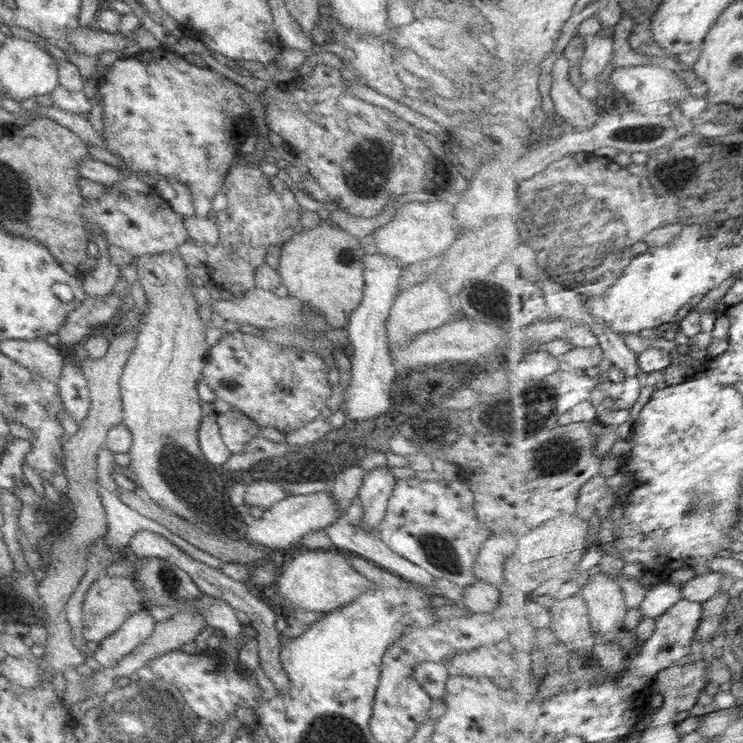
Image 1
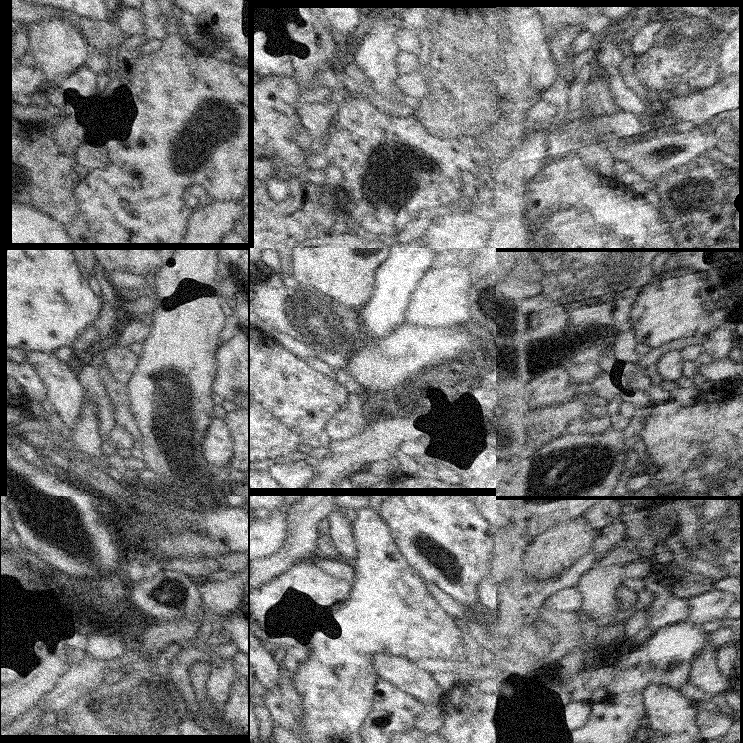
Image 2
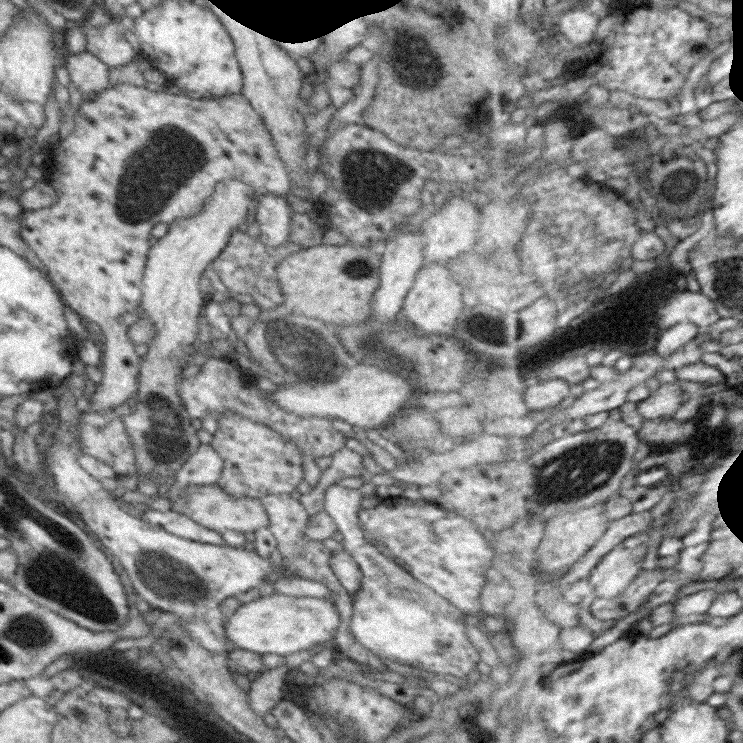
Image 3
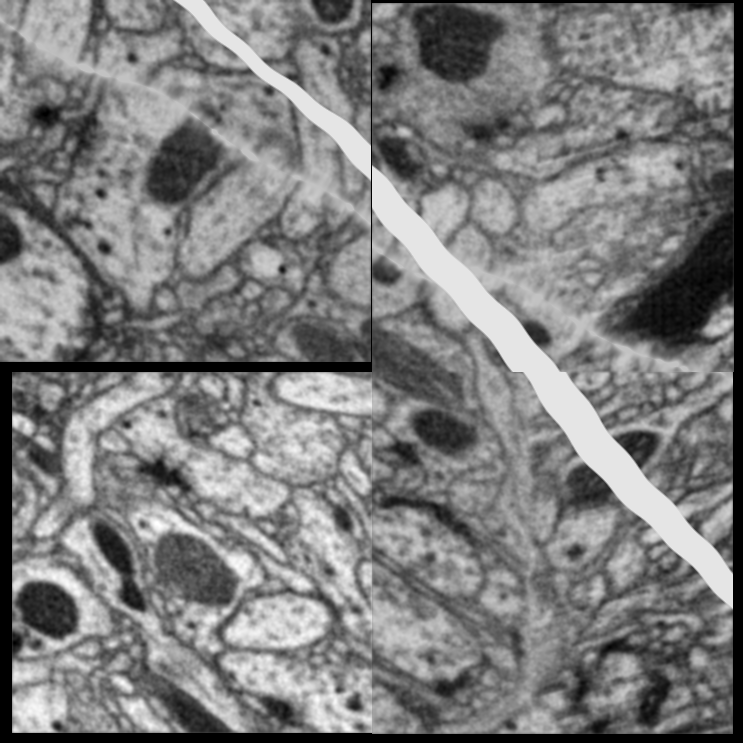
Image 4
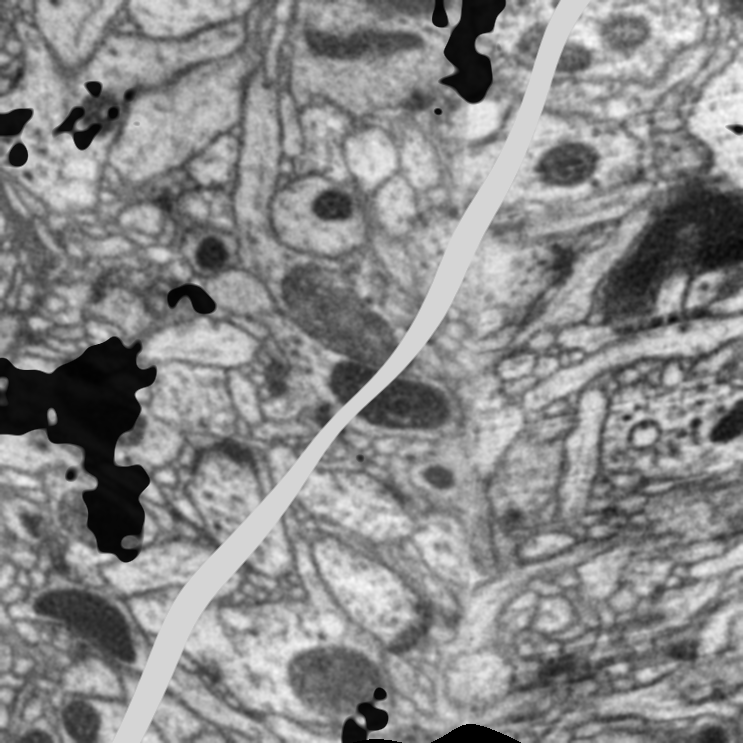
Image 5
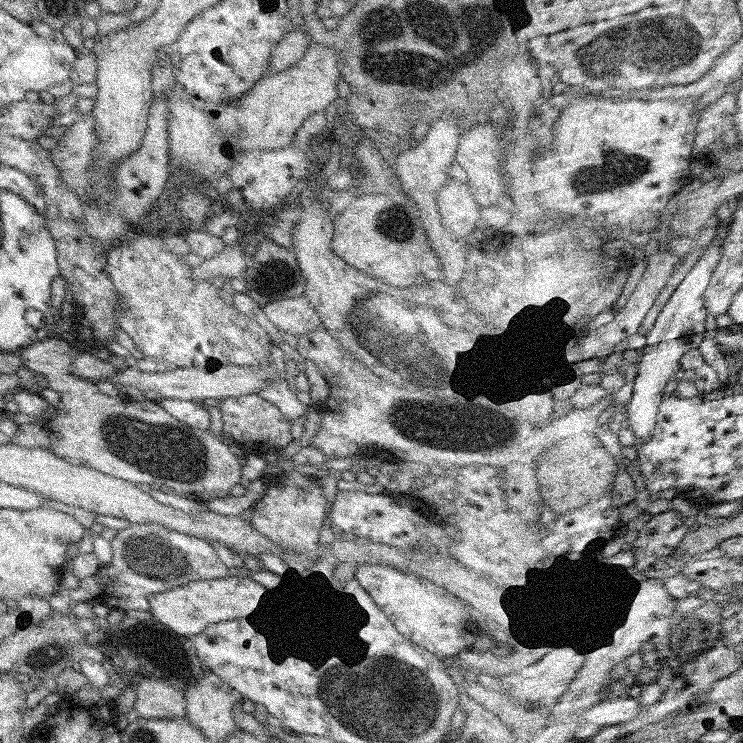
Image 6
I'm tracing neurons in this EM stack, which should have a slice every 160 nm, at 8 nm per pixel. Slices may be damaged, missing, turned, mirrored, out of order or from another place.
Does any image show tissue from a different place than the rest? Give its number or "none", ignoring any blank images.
none

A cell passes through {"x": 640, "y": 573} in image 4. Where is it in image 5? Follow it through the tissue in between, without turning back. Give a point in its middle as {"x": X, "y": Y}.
{"x": 583, "y": 465}

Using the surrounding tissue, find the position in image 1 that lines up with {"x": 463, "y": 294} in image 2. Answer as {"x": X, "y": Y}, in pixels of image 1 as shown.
{"x": 453, "y": 291}

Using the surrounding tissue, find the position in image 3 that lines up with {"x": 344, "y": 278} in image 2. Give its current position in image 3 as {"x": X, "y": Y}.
{"x": 328, "y": 308}

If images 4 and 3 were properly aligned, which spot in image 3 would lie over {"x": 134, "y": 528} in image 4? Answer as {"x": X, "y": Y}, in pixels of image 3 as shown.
{"x": 105, "y": 548}

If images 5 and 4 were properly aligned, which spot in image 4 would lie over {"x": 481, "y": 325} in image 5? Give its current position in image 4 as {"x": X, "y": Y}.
{"x": 556, "y": 347}

